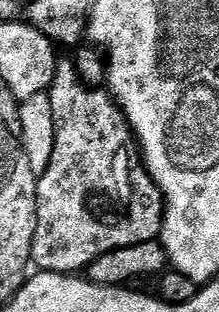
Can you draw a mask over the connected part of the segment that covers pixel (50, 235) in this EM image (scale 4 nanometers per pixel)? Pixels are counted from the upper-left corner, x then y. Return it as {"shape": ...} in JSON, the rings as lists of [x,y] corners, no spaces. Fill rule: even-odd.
{"shape":[[[60,59],[55,65],[55,77],[49,89],[51,105],[53,106],[53,122],[55,123],[55,145],[53,146],[53,158],[49,166],[37,180],[37,230],[33,234],[33,246],[31,247],[31,262],[39,272],[61,272],[64,274],[79,274],[92,264],[101,254],[109,254],[113,250],[121,250],[125,246],[137,246],[141,242],[158,240],[159,232],[163,228],[164,202],[161,190],[155,184],[155,179],[147,173],[143,164],[143,158],[139,151],[139,145],[133,139],[133,133],[126,114],[120,110],[118,104],[111,99],[106,91],[95,86],[88,86],[81,82],[81,78],[75,69],[74,59]]]}

